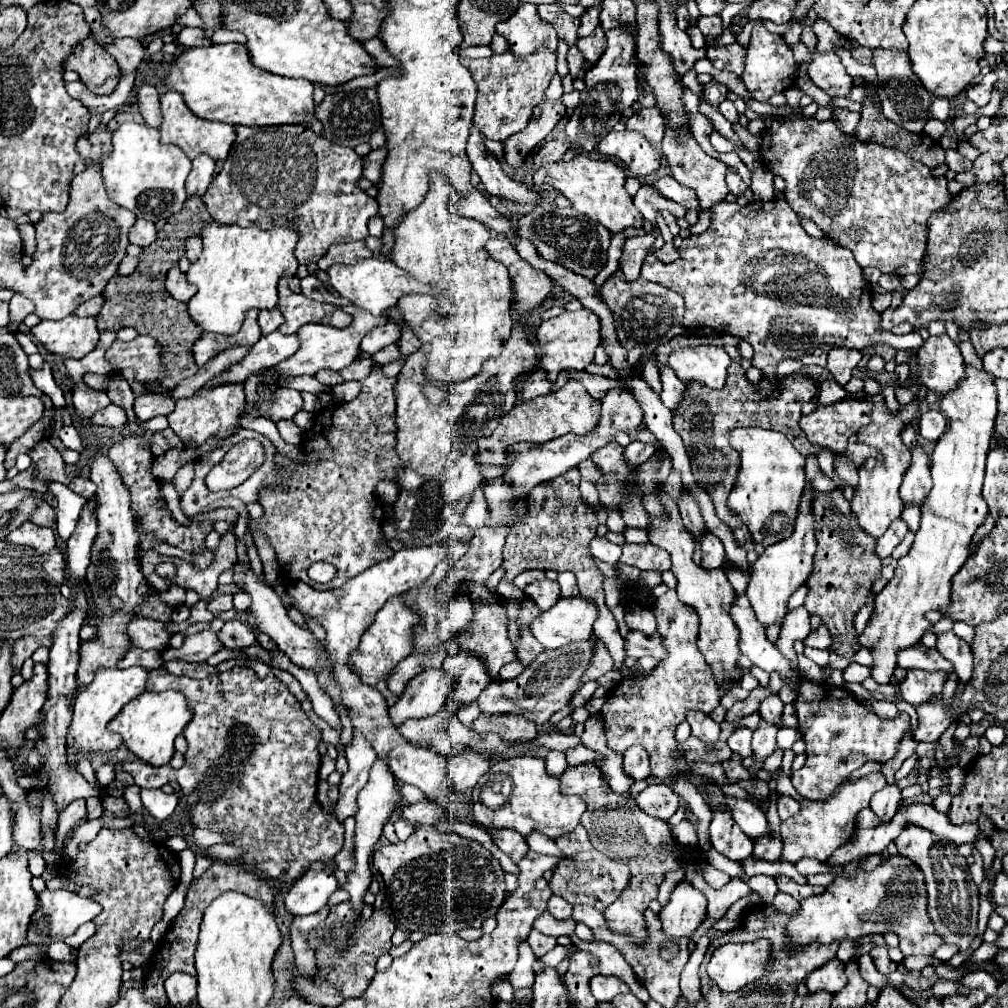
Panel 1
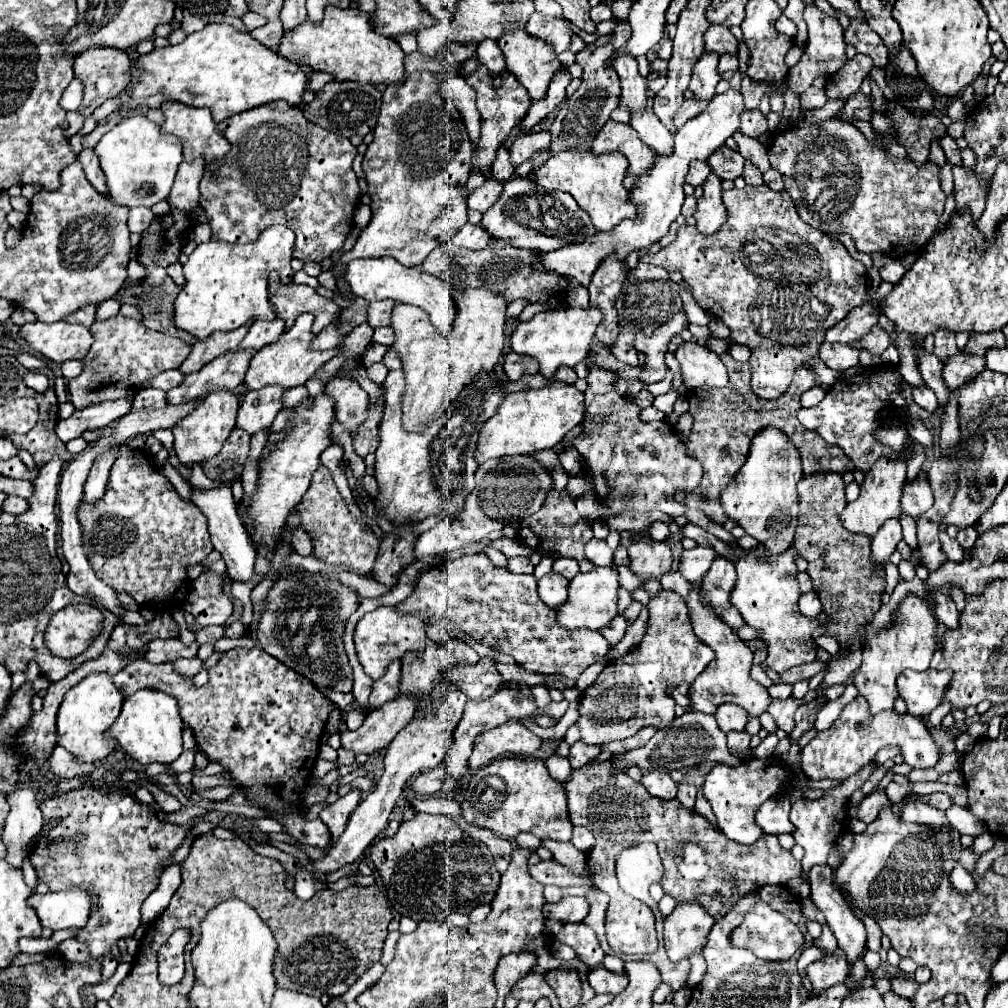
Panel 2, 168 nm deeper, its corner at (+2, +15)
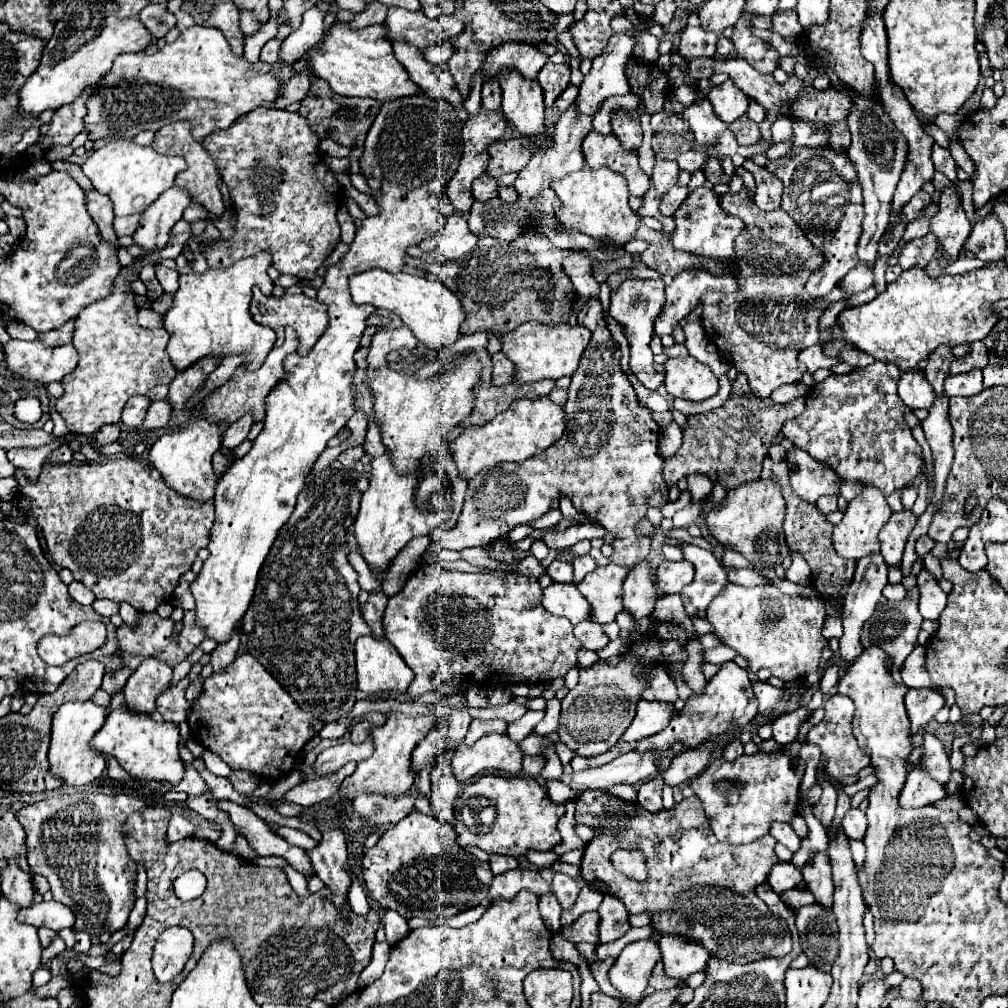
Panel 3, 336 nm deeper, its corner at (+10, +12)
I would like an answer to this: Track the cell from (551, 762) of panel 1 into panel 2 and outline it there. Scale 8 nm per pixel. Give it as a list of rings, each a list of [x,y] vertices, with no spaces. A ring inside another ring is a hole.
[[[553,754],[545,764],[549,768],[551,778],[557,780],[559,784],[565,784],[565,782],[571,780],[571,766],[569,766],[569,760],[567,758],[561,758],[561,756]]]

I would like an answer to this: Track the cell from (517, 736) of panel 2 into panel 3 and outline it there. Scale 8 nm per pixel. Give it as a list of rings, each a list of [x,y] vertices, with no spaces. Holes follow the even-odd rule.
[[[487,733],[475,745],[461,743],[453,753],[453,773],[465,783],[485,769],[499,769],[505,775],[519,775],[523,751],[507,733]]]

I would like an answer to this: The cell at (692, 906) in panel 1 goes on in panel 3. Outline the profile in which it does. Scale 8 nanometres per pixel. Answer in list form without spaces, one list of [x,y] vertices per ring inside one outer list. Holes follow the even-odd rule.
[[[661,935],[657,945],[661,949],[665,973],[679,981],[695,971],[703,971],[709,959],[709,953],[699,943],[681,939],[681,935]]]

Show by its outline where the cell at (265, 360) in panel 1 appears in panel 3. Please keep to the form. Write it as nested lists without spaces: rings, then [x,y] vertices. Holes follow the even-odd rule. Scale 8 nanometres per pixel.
[[[161,399],[161,401],[153,401],[149,411],[147,411],[147,417],[143,421],[143,425],[139,425],[141,431],[149,431],[149,429],[161,429],[169,423],[171,419],[171,413],[173,413],[173,407],[167,399]]]

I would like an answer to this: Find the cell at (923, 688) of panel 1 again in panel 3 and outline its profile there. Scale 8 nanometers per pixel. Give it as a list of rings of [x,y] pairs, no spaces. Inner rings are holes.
[[[909,689],[905,695],[905,707],[911,721],[911,731],[917,733],[925,727],[943,705],[945,697],[937,689]]]

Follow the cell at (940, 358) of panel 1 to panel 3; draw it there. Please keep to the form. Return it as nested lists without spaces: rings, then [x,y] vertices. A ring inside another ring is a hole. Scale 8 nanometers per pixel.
[[[981,369],[977,371],[969,371],[965,375],[949,375],[945,379],[945,395],[953,397],[953,395],[977,395],[983,391],[983,377],[981,377]]]

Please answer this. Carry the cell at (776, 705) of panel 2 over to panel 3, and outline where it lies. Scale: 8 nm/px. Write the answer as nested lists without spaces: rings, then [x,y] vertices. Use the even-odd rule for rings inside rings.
[[[801,707],[793,713],[785,713],[785,715],[779,715],[771,727],[773,727],[773,739],[779,743],[779,745],[787,745],[787,743],[793,743],[797,739],[797,733],[799,733],[799,725],[801,721],[807,717],[807,709]]]

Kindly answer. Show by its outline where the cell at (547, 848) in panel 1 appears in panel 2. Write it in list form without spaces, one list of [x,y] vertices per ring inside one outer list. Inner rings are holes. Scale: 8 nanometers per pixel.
[[[543,840],[543,844],[553,852],[555,860],[559,864],[563,864],[565,868],[569,868],[573,874],[581,876],[585,870],[585,854],[579,852],[573,844],[569,842],[551,842],[551,840]]]

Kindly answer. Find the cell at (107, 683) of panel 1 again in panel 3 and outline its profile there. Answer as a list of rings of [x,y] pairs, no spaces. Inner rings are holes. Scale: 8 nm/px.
[[[93,699],[87,701],[69,701],[63,703],[57,713],[53,715],[53,727],[51,727],[51,747],[49,747],[49,765],[51,771],[61,775],[65,779],[65,785],[79,787],[87,785],[93,779],[97,779],[103,769],[107,767],[105,755],[91,749],[93,735],[103,727],[107,717],[107,709],[93,703]]]

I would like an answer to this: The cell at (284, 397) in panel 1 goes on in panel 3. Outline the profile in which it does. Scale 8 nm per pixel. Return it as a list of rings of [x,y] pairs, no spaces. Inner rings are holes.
[[[245,413],[243,419],[237,419],[237,423],[229,425],[229,429],[223,435],[223,445],[227,449],[235,449],[239,443],[243,443],[247,439],[247,435],[251,431],[251,425],[253,425],[253,415]]]

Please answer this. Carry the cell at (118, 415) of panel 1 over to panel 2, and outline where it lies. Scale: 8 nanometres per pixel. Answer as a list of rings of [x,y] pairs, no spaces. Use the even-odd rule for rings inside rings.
[[[131,400],[105,402],[95,408],[75,410],[67,420],[59,420],[55,426],[55,434],[59,440],[69,442],[79,438],[85,430],[99,430],[115,422],[119,416],[125,416],[131,410]]]

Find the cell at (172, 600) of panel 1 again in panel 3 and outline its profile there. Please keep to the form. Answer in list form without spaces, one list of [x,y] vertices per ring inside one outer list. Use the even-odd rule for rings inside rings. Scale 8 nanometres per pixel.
[[[117,457],[117,459],[107,459],[105,463],[87,463],[87,465],[85,463],[65,463],[65,465],[49,465],[49,463],[45,463],[37,483],[27,483],[25,473],[21,469],[15,471],[15,477],[19,481],[19,495],[31,499],[31,513],[33,513],[33,517],[37,519],[37,523],[39,523],[39,527],[43,531],[43,537],[45,537],[45,543],[47,543],[51,559],[59,567],[71,569],[73,577],[77,581],[81,581],[85,587],[89,587],[95,593],[97,599],[127,601],[141,613],[155,611],[161,603],[171,601],[173,589],[177,587],[179,577],[191,569],[193,561],[197,559],[197,551],[207,547],[207,543],[209,543],[209,531],[211,531],[211,525],[213,525],[213,503],[195,503],[193,499],[181,497],[179,493],[175,493],[171,487],[165,485],[165,481],[161,479],[161,475],[155,469],[151,469],[151,473],[147,473],[143,463],[139,463],[139,461],[131,459],[131,457]]]

